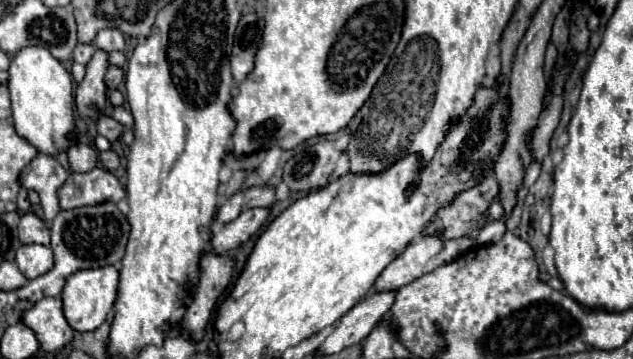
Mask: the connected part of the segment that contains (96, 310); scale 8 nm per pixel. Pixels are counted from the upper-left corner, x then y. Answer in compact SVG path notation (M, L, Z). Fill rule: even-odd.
M113 265L99 267L99 269L87 269L87 271L77 271L73 273L61 293L63 299L63 313L69 325L75 331L95 331L109 315L113 309L115 297L117 297L117 283L119 283L119 271Z

